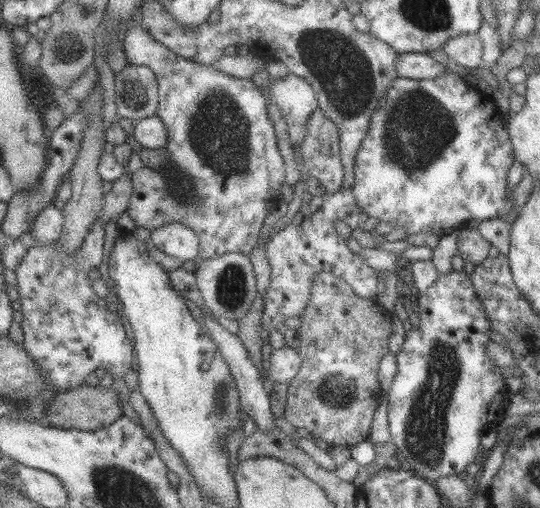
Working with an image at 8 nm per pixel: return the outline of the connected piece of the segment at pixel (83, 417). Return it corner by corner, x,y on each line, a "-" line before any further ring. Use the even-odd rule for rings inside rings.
87,383
68,391
60,392
56,396
56,400
52,402
48,412
52,426
87,431
98,431
111,427
112,424
127,416
124,412
122,399
120,399
120,395
118,395
118,391
114,387
90,386

